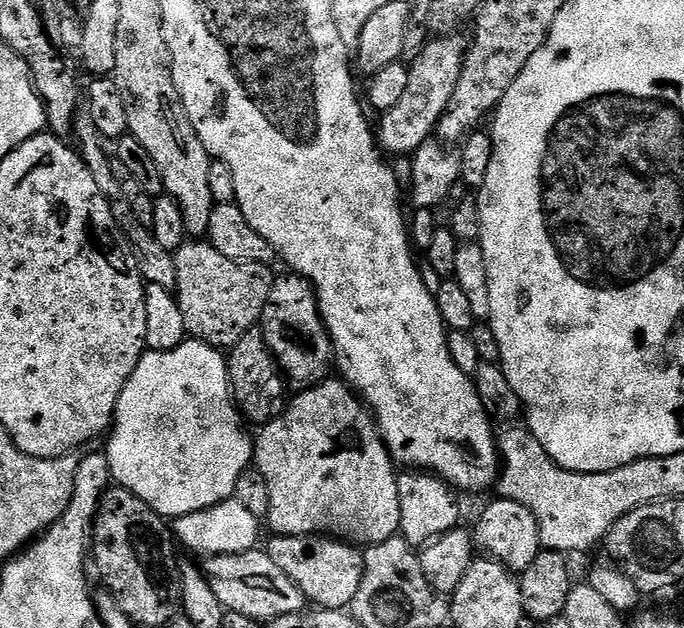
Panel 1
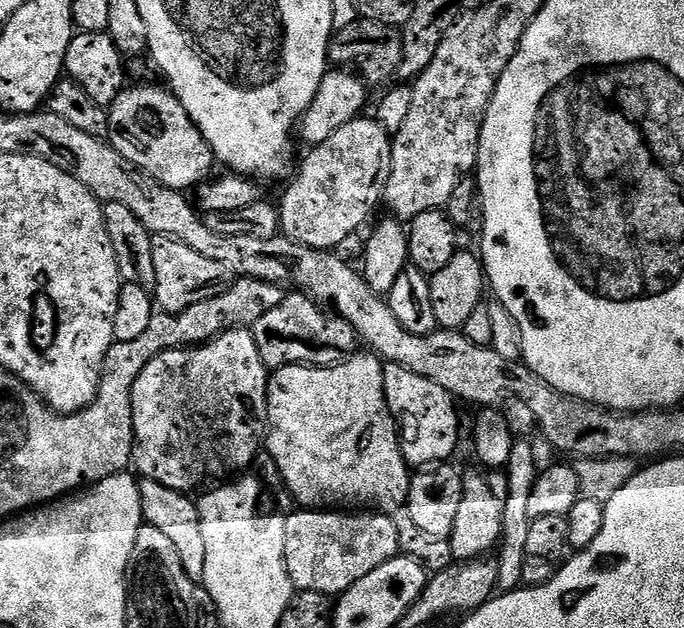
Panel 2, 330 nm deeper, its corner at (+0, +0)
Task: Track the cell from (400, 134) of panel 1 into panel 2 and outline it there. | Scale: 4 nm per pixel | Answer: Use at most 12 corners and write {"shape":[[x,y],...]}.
{"shape":[[375,118],[315,145],[280,231],[339,249],[381,207],[392,136]]}

